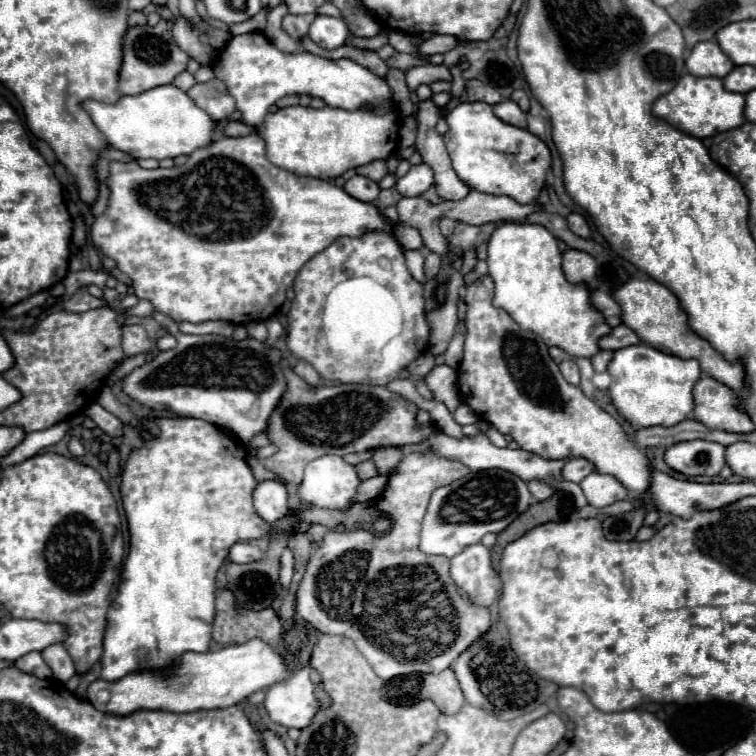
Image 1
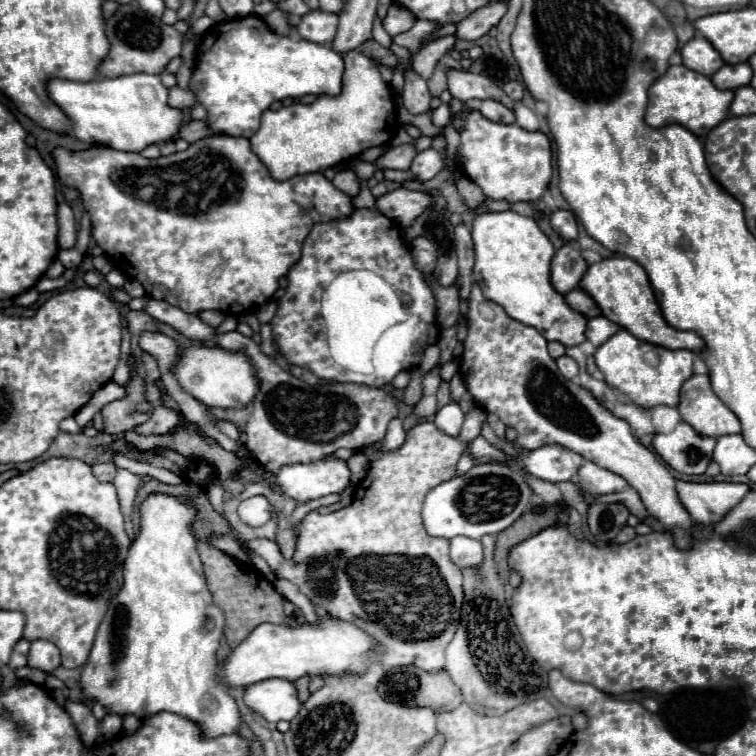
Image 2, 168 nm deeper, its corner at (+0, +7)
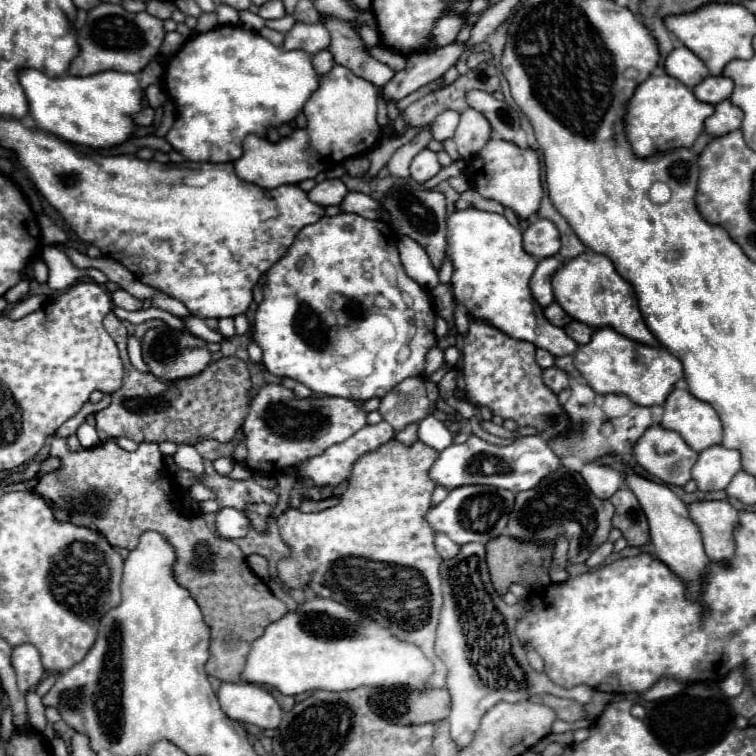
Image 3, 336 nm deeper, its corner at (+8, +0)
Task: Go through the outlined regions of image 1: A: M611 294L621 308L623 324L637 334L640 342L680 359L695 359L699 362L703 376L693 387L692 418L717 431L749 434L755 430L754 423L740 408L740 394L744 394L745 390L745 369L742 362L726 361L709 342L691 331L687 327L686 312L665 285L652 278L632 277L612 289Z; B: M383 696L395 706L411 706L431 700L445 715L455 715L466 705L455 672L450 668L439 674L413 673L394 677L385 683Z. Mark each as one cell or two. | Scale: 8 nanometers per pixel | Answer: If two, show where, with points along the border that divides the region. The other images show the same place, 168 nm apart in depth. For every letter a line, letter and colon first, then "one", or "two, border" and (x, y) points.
A: two, border (703, 375), (710, 376), (726, 384), (739, 394)
B: one

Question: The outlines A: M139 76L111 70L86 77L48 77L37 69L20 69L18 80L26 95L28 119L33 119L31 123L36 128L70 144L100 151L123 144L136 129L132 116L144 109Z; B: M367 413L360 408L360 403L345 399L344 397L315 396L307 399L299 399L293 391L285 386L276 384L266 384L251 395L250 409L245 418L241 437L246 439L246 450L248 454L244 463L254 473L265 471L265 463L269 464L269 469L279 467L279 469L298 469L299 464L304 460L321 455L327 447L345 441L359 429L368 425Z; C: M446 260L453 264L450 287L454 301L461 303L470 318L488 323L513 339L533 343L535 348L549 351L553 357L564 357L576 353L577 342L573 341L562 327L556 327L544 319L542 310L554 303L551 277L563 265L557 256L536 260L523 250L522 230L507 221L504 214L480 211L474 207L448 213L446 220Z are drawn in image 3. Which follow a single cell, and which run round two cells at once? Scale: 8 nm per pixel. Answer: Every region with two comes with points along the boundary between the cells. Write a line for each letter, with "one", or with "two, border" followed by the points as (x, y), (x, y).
A: one
B: one
C: two, border (538, 260), (530, 275), (528, 289), (532, 298), (542, 308)

